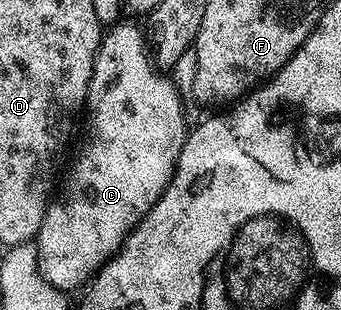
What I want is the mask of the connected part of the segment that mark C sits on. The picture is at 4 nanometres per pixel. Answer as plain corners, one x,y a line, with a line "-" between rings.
121,23
104,34
101,38
101,45
97,48
95,55
95,67
93,68
93,78
89,84
89,90
85,96
83,106
84,112
89,112
89,122
85,125
85,137
89,142
85,149
77,153
77,158
69,165
69,181
60,182
59,195
52,198
51,204
45,208
45,222
39,227
35,238
37,247
37,262
41,276
47,279
55,288
62,291
70,291
78,285
84,286
94,272
101,268
102,264
109,260
110,256
117,252
118,248
125,241
125,236
138,225
149,213
149,206
157,202
157,198
163,195
166,184
173,178
173,166
176,165
181,154
181,142
183,140
183,129
181,133
181,93
182,90
175,84
172,76
157,77
158,66
151,60
151,49
146,38
137,29
132,29
132,24

